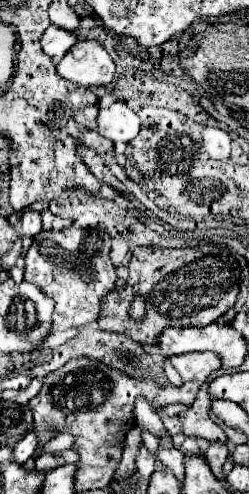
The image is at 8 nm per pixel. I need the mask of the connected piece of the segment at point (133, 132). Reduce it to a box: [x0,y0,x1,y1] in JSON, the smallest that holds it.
[98,101,140,143]

